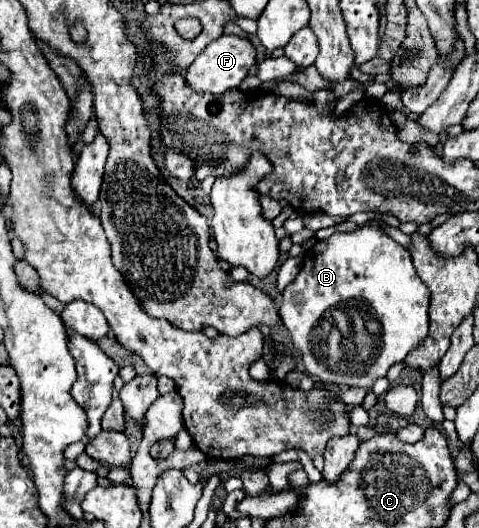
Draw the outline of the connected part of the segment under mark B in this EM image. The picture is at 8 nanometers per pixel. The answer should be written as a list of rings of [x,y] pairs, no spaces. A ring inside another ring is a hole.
[[[369,219],[351,233],[333,233],[317,247],[307,251],[299,275],[281,295],[283,303],[279,315],[291,333],[293,347],[301,355],[305,373],[323,385],[331,385],[331,389],[367,389],[363,401],[365,411],[377,403],[371,385],[385,377],[395,363],[401,363],[427,337],[429,289],[417,277],[409,251],[385,233],[379,219]]]

